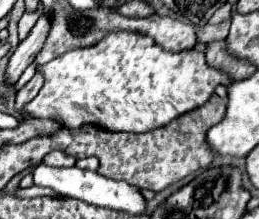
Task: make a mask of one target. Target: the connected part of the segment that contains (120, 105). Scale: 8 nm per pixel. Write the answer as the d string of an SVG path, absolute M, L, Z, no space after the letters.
M110 33L94 47L68 51L38 69L44 71L44 85L40 93L24 107L28 115L40 119L58 119L64 127L72 125L82 127L84 123L94 123L100 127L108 127L110 131L132 131L132 133L146 133L150 129L164 127L174 117L200 107L204 101L210 99L218 83L228 85L230 77L212 69L206 63L206 57L198 51L182 51L182 53L168 53L158 47L150 37L140 33Z

